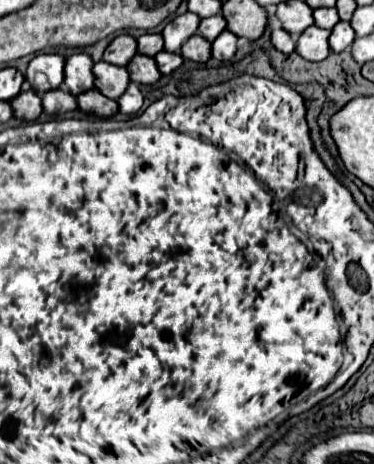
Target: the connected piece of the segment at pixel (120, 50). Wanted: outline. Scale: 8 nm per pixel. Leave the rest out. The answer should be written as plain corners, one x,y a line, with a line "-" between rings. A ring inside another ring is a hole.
119,34
107,46
103,60
115,66
127,66
135,54
137,54
137,40
131,34

